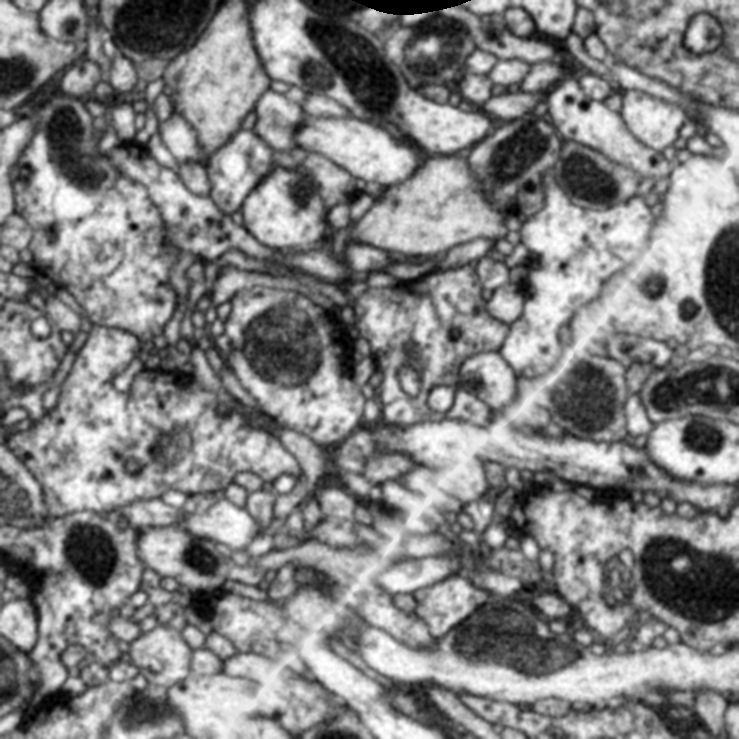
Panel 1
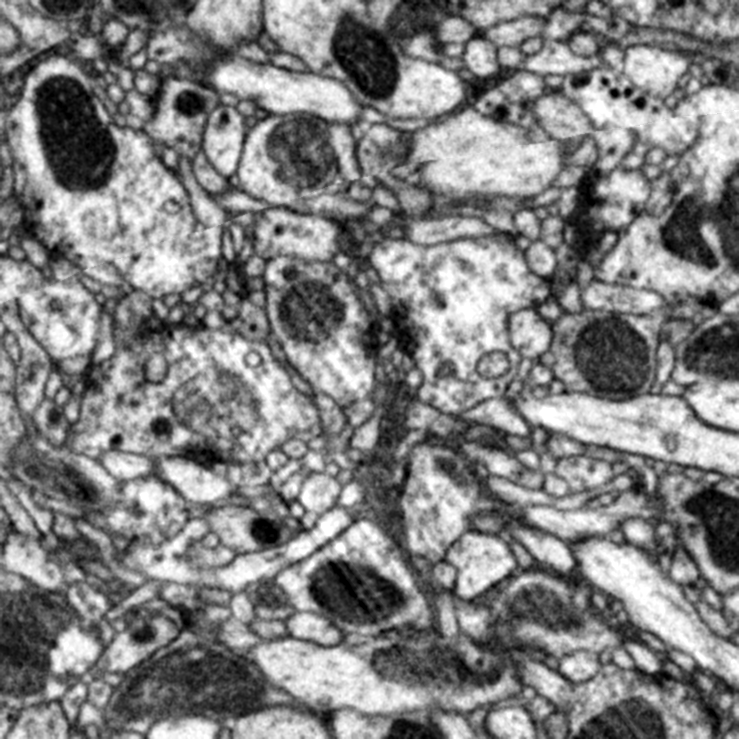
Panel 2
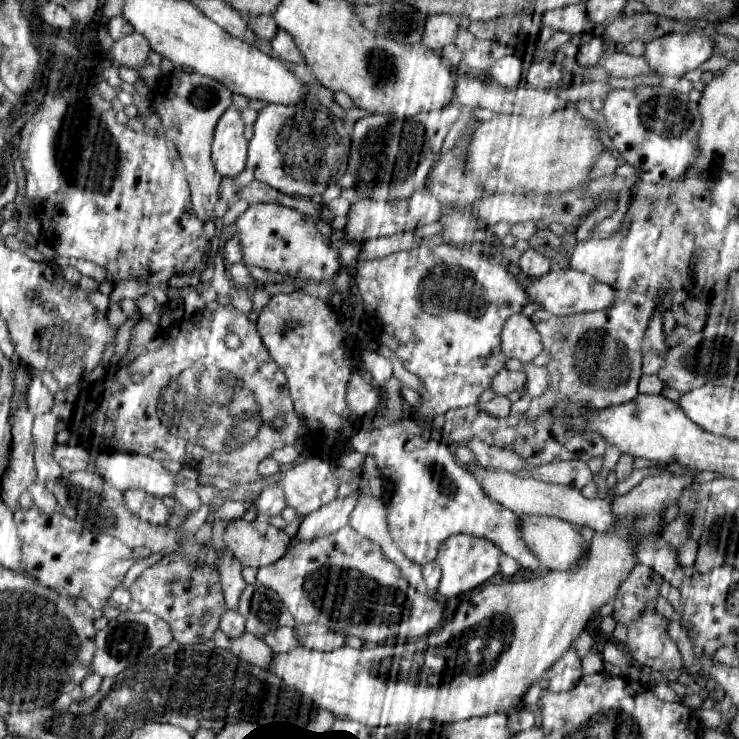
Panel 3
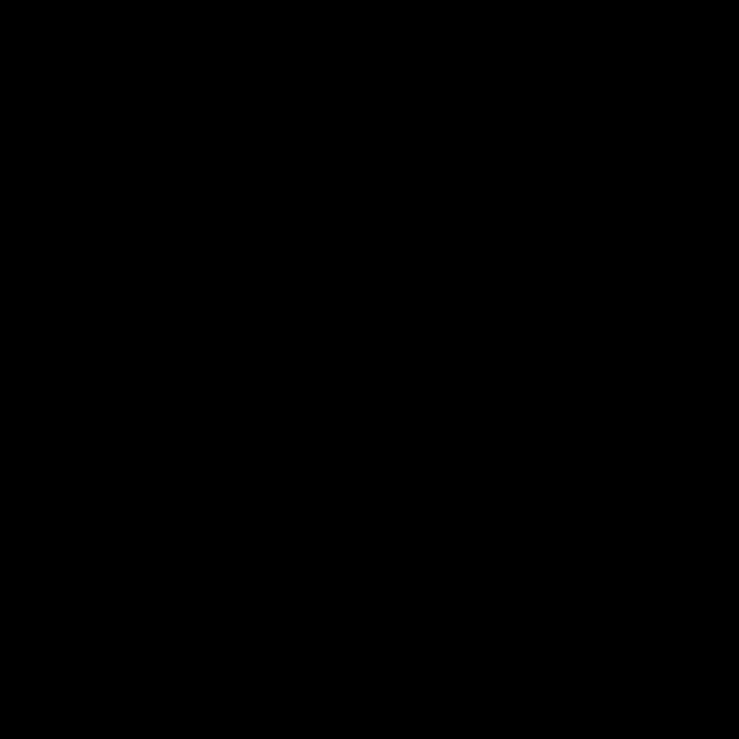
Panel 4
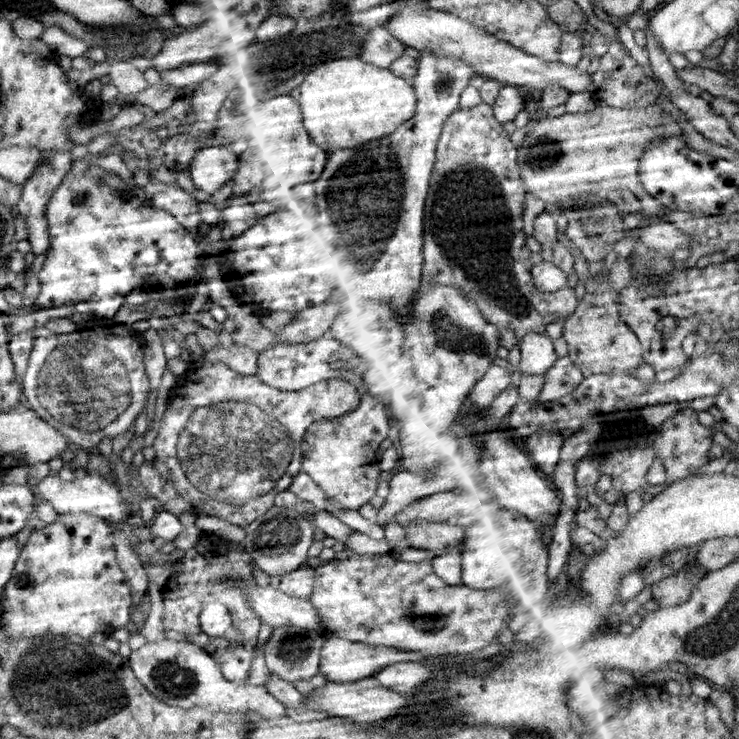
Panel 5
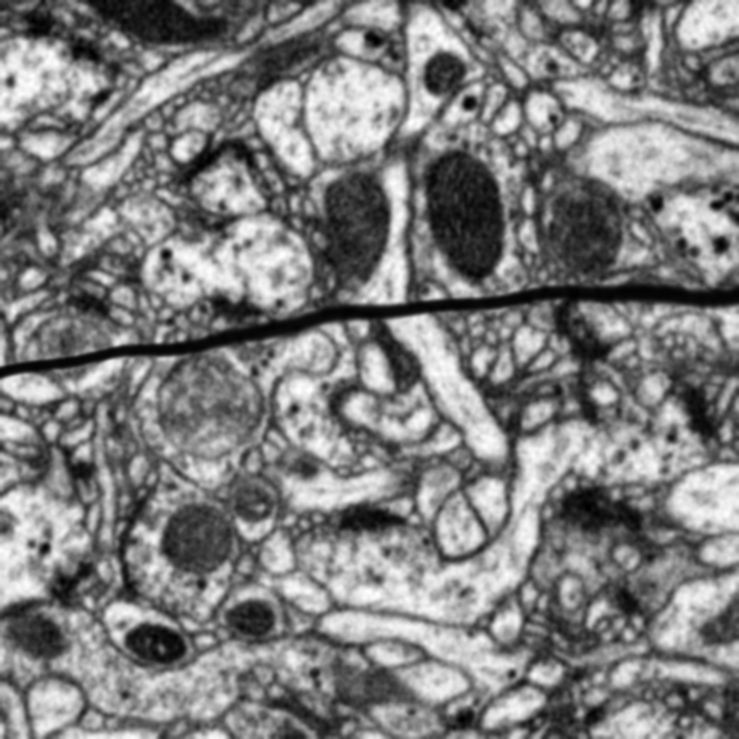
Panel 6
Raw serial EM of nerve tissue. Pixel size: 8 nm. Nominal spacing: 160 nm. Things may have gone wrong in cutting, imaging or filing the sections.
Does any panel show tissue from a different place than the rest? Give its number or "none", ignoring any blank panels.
none

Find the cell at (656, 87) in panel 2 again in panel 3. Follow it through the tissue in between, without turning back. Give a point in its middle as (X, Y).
(673, 55)

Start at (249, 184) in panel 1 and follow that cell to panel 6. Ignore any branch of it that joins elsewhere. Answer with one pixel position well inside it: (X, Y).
(193, 146)

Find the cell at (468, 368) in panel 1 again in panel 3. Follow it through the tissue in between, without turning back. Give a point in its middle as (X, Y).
(521, 340)

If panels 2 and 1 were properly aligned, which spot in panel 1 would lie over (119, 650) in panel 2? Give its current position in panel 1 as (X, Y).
(79, 687)

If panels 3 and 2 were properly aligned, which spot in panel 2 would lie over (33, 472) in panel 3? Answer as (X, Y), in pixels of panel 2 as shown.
(46, 468)

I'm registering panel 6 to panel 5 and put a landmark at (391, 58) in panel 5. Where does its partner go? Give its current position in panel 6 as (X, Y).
(397, 54)

